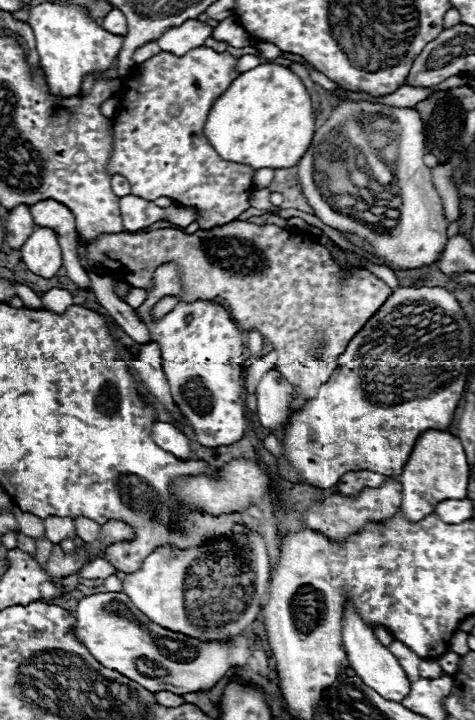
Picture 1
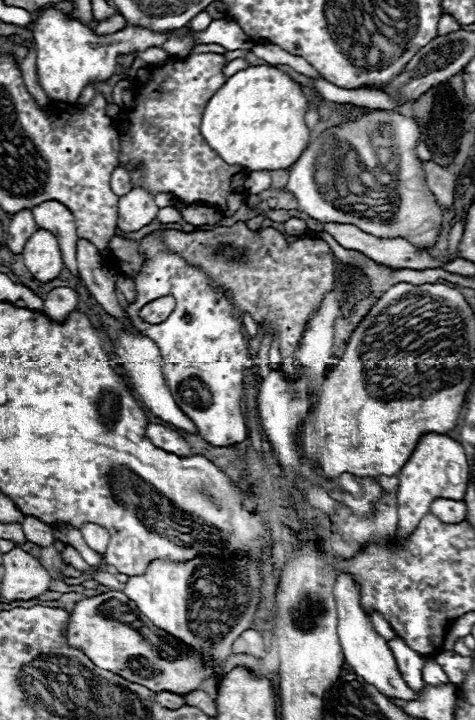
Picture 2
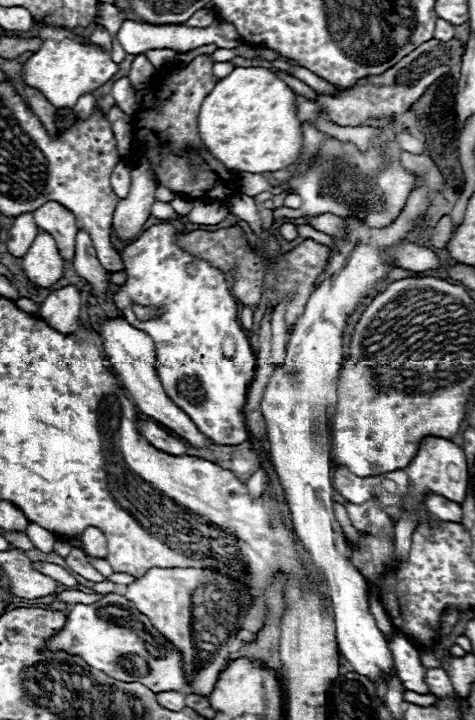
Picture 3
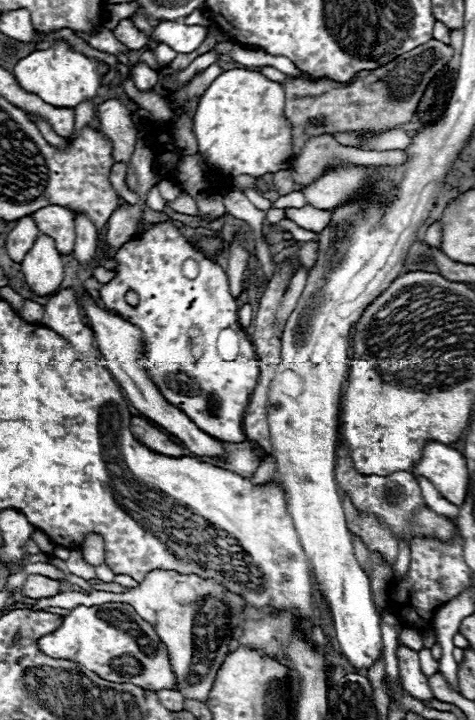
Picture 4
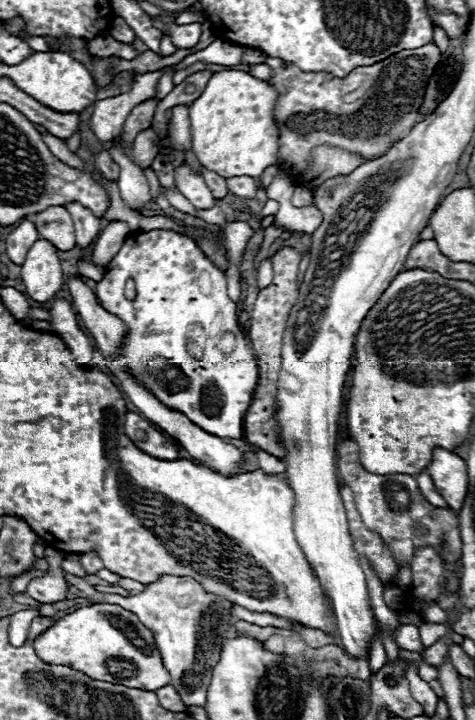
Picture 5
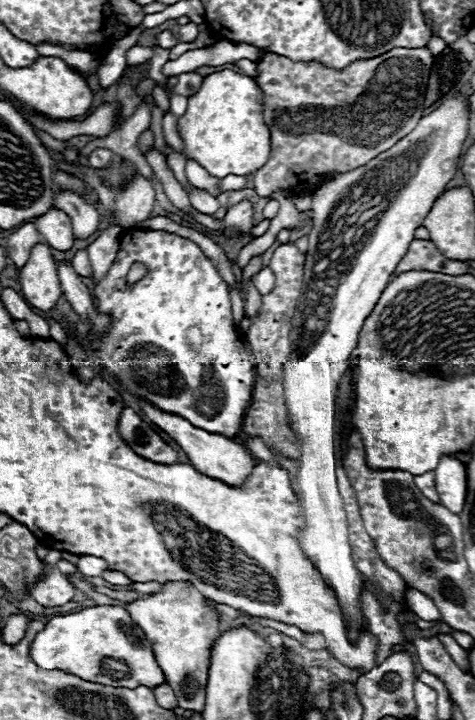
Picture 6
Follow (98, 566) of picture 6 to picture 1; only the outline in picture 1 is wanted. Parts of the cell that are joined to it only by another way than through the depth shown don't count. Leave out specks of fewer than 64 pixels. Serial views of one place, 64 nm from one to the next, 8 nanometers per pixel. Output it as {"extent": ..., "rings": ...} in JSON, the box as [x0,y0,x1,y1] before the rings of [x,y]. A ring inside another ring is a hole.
{"extent":[74,516,98,542],"rings":[[[80,516],[78,520],[74,520],[74,526],[76,526],[76,532],[78,536],[84,540],[84,542],[94,542],[98,538],[98,524]]]}

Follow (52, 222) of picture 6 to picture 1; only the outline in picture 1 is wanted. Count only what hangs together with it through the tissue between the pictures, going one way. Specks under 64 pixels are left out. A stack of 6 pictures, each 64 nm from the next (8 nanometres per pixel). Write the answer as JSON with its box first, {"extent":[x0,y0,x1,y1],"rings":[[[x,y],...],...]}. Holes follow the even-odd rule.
{"extent":[30,200,90,288],"rings":[[[56,200],[36,202],[30,206],[30,212],[38,226],[46,226],[56,232],[68,278],[74,284],[78,284],[80,288],[90,288],[90,280],[78,260],[78,250],[76,250],[78,234],[76,234],[76,226],[74,226],[74,214],[62,202],[56,202]]]}

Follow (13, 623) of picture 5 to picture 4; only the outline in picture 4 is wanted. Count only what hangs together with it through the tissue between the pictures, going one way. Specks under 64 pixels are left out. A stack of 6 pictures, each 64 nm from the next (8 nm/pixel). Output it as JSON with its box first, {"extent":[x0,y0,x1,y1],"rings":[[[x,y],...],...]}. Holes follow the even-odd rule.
{"extent":[30,570,246,702],"rings":[[[154,570],[146,576],[144,582],[138,584],[138,588],[130,588],[126,594],[114,594],[114,592],[94,591],[92,594],[80,594],[80,592],[62,592],[54,598],[42,598],[36,600],[30,610],[40,612],[48,606],[60,606],[60,608],[76,608],[76,606],[96,606],[107,602],[126,602],[134,606],[134,610],[154,626],[158,638],[164,642],[170,658],[170,668],[176,676],[176,688],[186,700],[198,700],[206,702],[208,692],[212,688],[216,670],[224,662],[228,654],[228,642],[230,634],[234,630],[234,622],[242,622],[242,608],[246,602],[222,590],[220,586],[212,584],[210,580],[202,580],[194,574],[178,574],[172,570]]]}

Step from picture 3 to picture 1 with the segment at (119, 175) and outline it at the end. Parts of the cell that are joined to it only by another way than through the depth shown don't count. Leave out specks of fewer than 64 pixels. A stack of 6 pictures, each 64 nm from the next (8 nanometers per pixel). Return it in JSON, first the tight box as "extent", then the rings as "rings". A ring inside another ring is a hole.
{"extent":[112,174,130,198],"rings":[[[114,174],[112,176],[112,190],[114,190],[116,196],[122,198],[122,196],[130,194],[130,184],[128,184],[128,180],[122,174]]]}

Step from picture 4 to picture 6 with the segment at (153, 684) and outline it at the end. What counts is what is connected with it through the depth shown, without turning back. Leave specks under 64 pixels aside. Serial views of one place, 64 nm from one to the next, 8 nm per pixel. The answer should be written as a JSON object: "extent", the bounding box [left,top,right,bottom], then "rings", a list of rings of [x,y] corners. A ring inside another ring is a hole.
{"extent":[30,606,164,688],"rings":[[[92,606],[74,614],[54,616],[46,622],[30,644],[30,658],[36,666],[44,670],[66,670],[66,674],[78,674],[78,678],[94,684],[114,686],[114,688],[136,688],[136,686],[160,686],[164,674],[154,658],[154,652],[140,630],[140,626],[130,620],[130,614],[120,606]],[[112,658],[124,662],[126,672],[110,672],[104,668],[104,660]]]}

